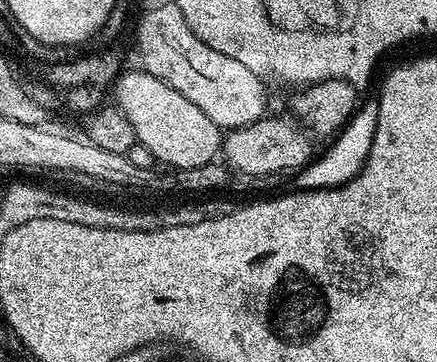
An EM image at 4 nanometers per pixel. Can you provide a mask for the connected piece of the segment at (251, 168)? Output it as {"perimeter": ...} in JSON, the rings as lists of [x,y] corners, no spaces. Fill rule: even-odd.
{"perimeter":[[[271,116],[241,128],[233,128],[223,137],[222,160],[233,173],[241,172],[244,176],[274,176],[278,172],[292,174],[313,159],[313,137],[299,123]]]}

